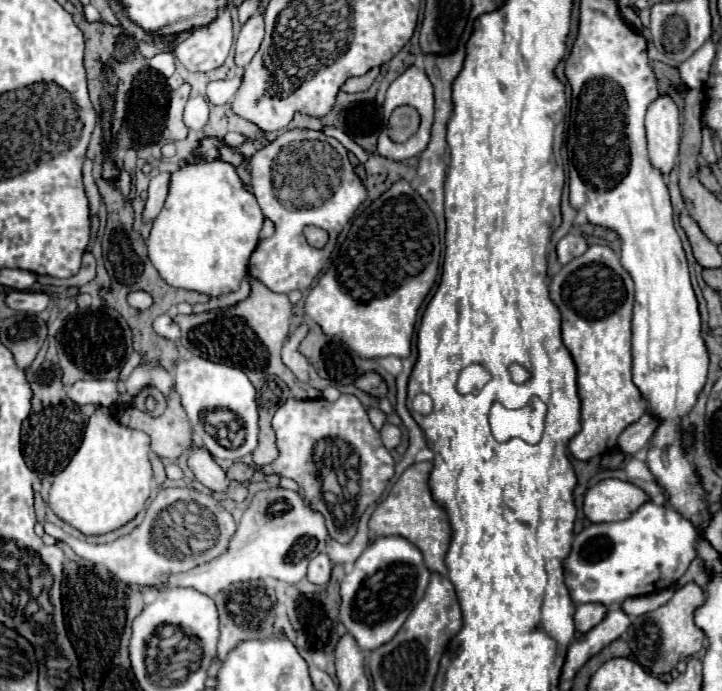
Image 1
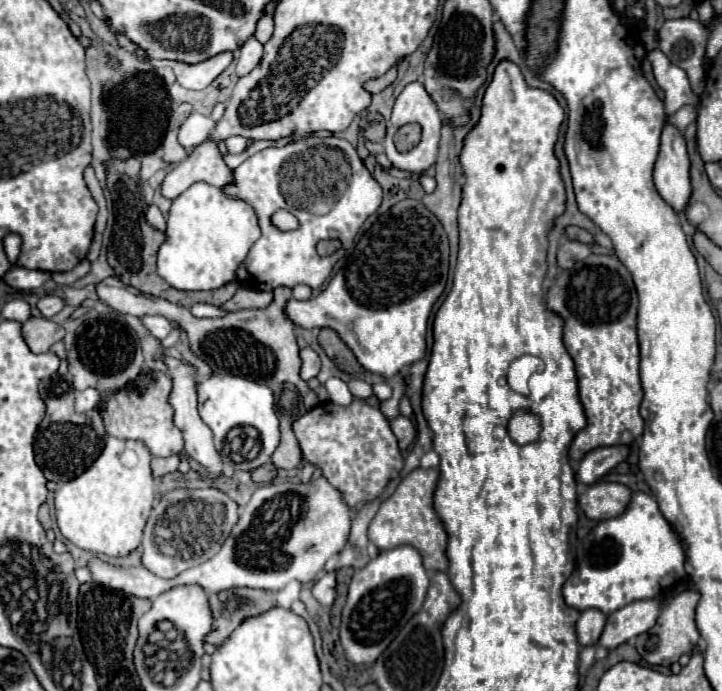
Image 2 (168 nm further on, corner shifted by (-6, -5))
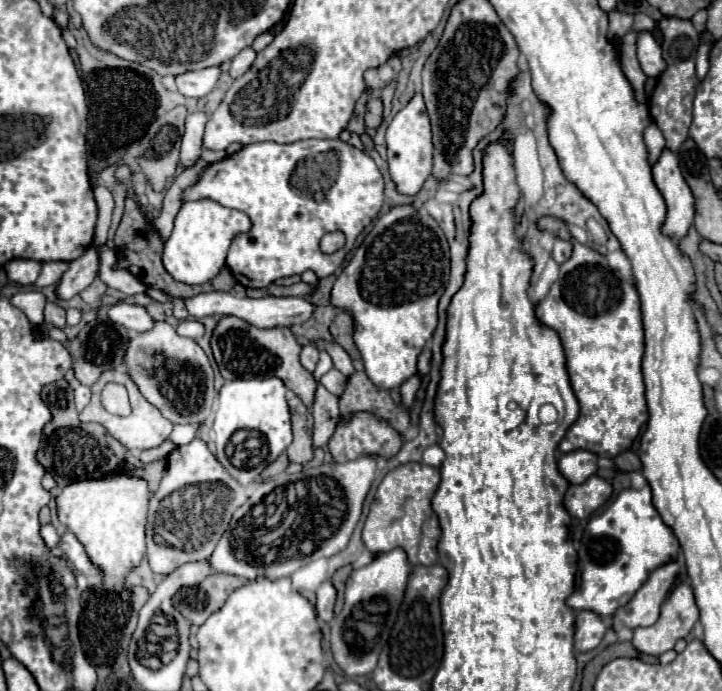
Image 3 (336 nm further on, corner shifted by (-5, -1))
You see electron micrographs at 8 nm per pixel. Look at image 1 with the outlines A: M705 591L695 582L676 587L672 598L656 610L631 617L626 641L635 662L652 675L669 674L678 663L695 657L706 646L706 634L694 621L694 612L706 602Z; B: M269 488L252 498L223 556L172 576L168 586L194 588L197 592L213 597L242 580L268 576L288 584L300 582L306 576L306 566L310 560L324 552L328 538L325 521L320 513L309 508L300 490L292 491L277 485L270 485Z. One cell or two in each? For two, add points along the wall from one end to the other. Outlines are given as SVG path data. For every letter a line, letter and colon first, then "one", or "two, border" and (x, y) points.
A: one
B: one

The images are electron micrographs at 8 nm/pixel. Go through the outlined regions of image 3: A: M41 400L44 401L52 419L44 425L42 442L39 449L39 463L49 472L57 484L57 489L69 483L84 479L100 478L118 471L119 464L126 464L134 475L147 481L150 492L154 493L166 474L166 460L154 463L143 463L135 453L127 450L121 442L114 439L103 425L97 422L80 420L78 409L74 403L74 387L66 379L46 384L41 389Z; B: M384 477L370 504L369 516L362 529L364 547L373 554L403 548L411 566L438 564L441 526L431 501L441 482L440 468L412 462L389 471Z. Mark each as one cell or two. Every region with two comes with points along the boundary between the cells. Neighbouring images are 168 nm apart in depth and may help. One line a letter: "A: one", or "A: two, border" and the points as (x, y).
A: one
B: one

